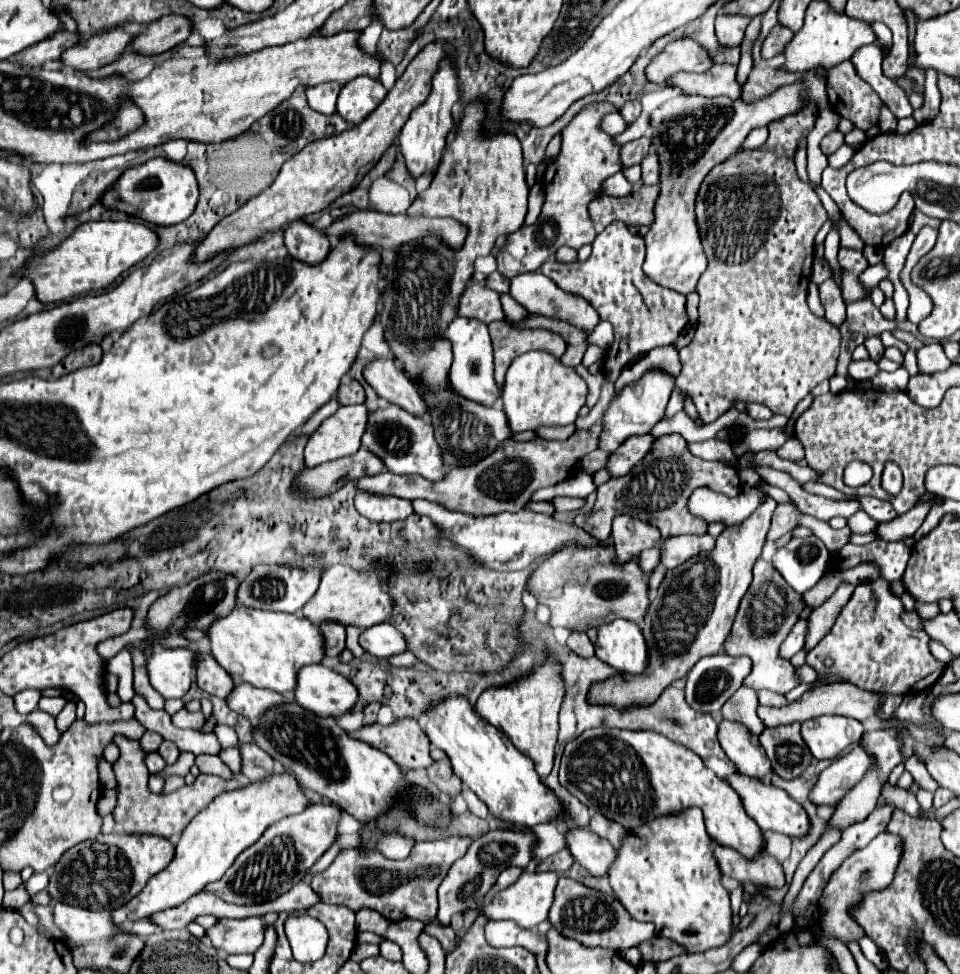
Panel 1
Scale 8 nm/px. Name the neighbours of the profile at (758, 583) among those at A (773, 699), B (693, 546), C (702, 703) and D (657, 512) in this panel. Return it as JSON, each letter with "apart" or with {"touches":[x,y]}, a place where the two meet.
{"A":{"touches":[772,691]},"B":"apart","C":{"touches":[742,655]},"D":"apart"}

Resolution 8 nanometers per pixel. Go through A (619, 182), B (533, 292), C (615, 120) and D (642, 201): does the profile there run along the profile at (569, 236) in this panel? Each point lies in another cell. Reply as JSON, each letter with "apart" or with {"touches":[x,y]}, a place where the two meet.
{"A":{"touches":[608,177]},"B":{"touches":[523,273]},"C":{"touches":[601,124]},"D":{"touches":[589,213]}}

